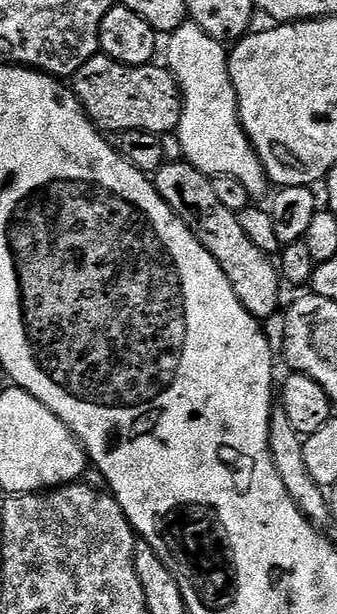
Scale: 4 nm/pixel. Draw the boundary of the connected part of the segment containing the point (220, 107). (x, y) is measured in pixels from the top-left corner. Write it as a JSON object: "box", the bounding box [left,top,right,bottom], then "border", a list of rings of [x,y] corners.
{"box":[165,19,269,199],"border":[[[188,19],[166,38],[165,53],[166,49],[166,68],[171,70],[179,84],[179,92],[183,94],[177,130],[182,160],[207,177],[229,175],[239,180],[253,199],[266,198],[269,190],[267,173],[239,122],[239,104],[229,79],[224,42],[213,39],[201,31],[195,21]]]}

